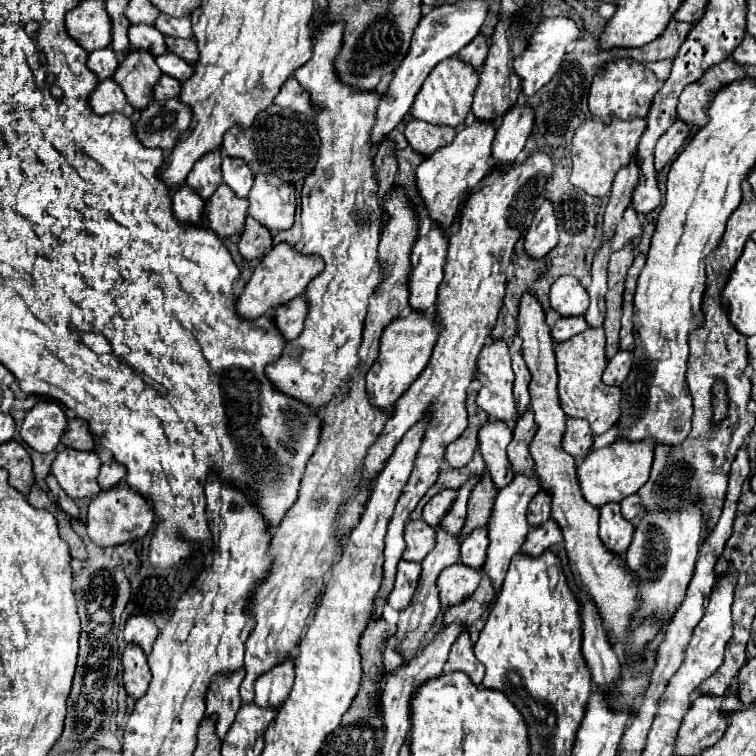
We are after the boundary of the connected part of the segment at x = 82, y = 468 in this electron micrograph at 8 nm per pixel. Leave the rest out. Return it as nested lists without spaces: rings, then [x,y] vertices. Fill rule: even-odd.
[[[63,447],[53,461],[51,473],[71,499],[81,499],[99,493],[99,469],[101,459],[97,451],[77,451]]]

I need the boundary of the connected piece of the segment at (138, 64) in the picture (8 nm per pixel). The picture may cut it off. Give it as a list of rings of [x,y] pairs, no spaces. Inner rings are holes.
[[[131,51],[121,61],[113,79],[125,91],[129,105],[135,111],[143,111],[153,101],[153,87],[161,79],[161,69],[147,51]]]

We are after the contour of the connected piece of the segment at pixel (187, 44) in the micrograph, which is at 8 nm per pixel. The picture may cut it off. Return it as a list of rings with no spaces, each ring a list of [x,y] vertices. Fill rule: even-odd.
[[[165,37],[165,43],[167,43],[167,47],[169,47],[171,53],[183,57],[191,65],[197,63],[199,51],[197,51],[195,39],[173,39],[173,37]]]

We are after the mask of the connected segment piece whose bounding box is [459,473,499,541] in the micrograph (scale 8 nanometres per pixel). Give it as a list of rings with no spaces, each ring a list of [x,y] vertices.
[[[489,473],[481,475],[477,485],[471,491],[469,497],[469,511],[465,519],[465,527],[459,533],[459,541],[469,535],[469,531],[475,531],[477,527],[487,527],[489,517],[493,513],[493,499],[497,497],[497,487],[493,487],[493,479],[489,479]]]

